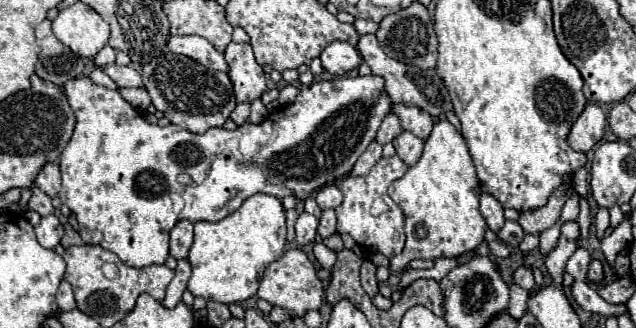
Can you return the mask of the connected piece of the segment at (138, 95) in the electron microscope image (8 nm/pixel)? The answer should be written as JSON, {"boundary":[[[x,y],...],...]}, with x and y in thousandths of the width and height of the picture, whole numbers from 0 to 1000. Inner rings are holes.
{"boundary":[[[192,268],[189,274],[192,299],[198,311],[204,311],[211,329],[217,329],[220,341],[230,341],[233,317],[236,317],[236,293],[230,280],[230,268]]]}

